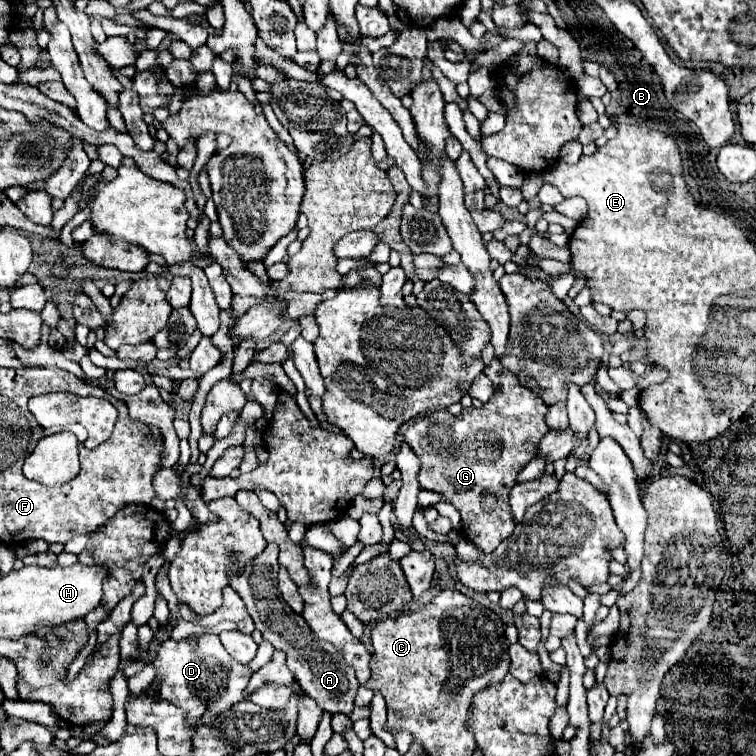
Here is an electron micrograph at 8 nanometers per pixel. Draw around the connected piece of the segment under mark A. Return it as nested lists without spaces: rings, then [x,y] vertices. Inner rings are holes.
[[[267,544],[261,556],[257,556],[251,564],[247,564],[241,576],[231,576],[231,588],[239,592],[245,600],[245,606],[255,622],[255,628],[263,632],[263,638],[273,644],[275,650],[283,650],[287,654],[287,664],[295,674],[295,680],[301,688],[329,714],[351,714],[355,704],[353,698],[357,694],[359,682],[353,676],[353,670],[341,660],[339,652],[329,642],[317,640],[305,620],[295,614],[289,604],[281,598],[281,590],[277,586],[277,572],[279,572],[279,548],[277,544]]]

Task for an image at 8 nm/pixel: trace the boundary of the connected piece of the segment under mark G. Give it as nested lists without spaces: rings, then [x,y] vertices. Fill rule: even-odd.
[[[497,358],[489,366],[485,366],[483,374],[491,378],[495,386],[495,392],[489,402],[485,402],[481,408],[475,408],[475,406],[465,408],[459,416],[453,416],[447,410],[437,410],[427,416],[419,416],[417,420],[411,420],[407,424],[405,442],[411,446],[411,450],[417,454],[419,460],[435,460],[435,468],[423,466],[419,470],[417,480],[421,488],[437,492],[447,502],[451,502],[461,514],[463,538],[473,542],[485,554],[489,554],[497,548],[501,540],[513,534],[515,522],[509,508],[509,492],[517,484],[517,476],[521,474],[521,470],[535,456],[541,438],[549,434],[549,428],[545,424],[547,406],[543,404],[543,400],[537,400],[537,396],[533,396],[529,388],[521,386],[519,380],[513,376],[513,372],[503,368]]]

